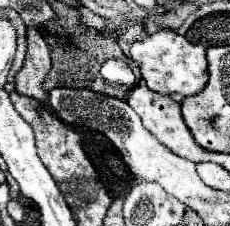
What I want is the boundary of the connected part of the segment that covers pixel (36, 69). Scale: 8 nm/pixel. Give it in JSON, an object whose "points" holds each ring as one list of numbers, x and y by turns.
{"points":[[28,28,28,52,22,70,16,74,16,92,44,102,48,92,42,88,44,78,52,66,50,46,44,42,42,34,34,28]]}

